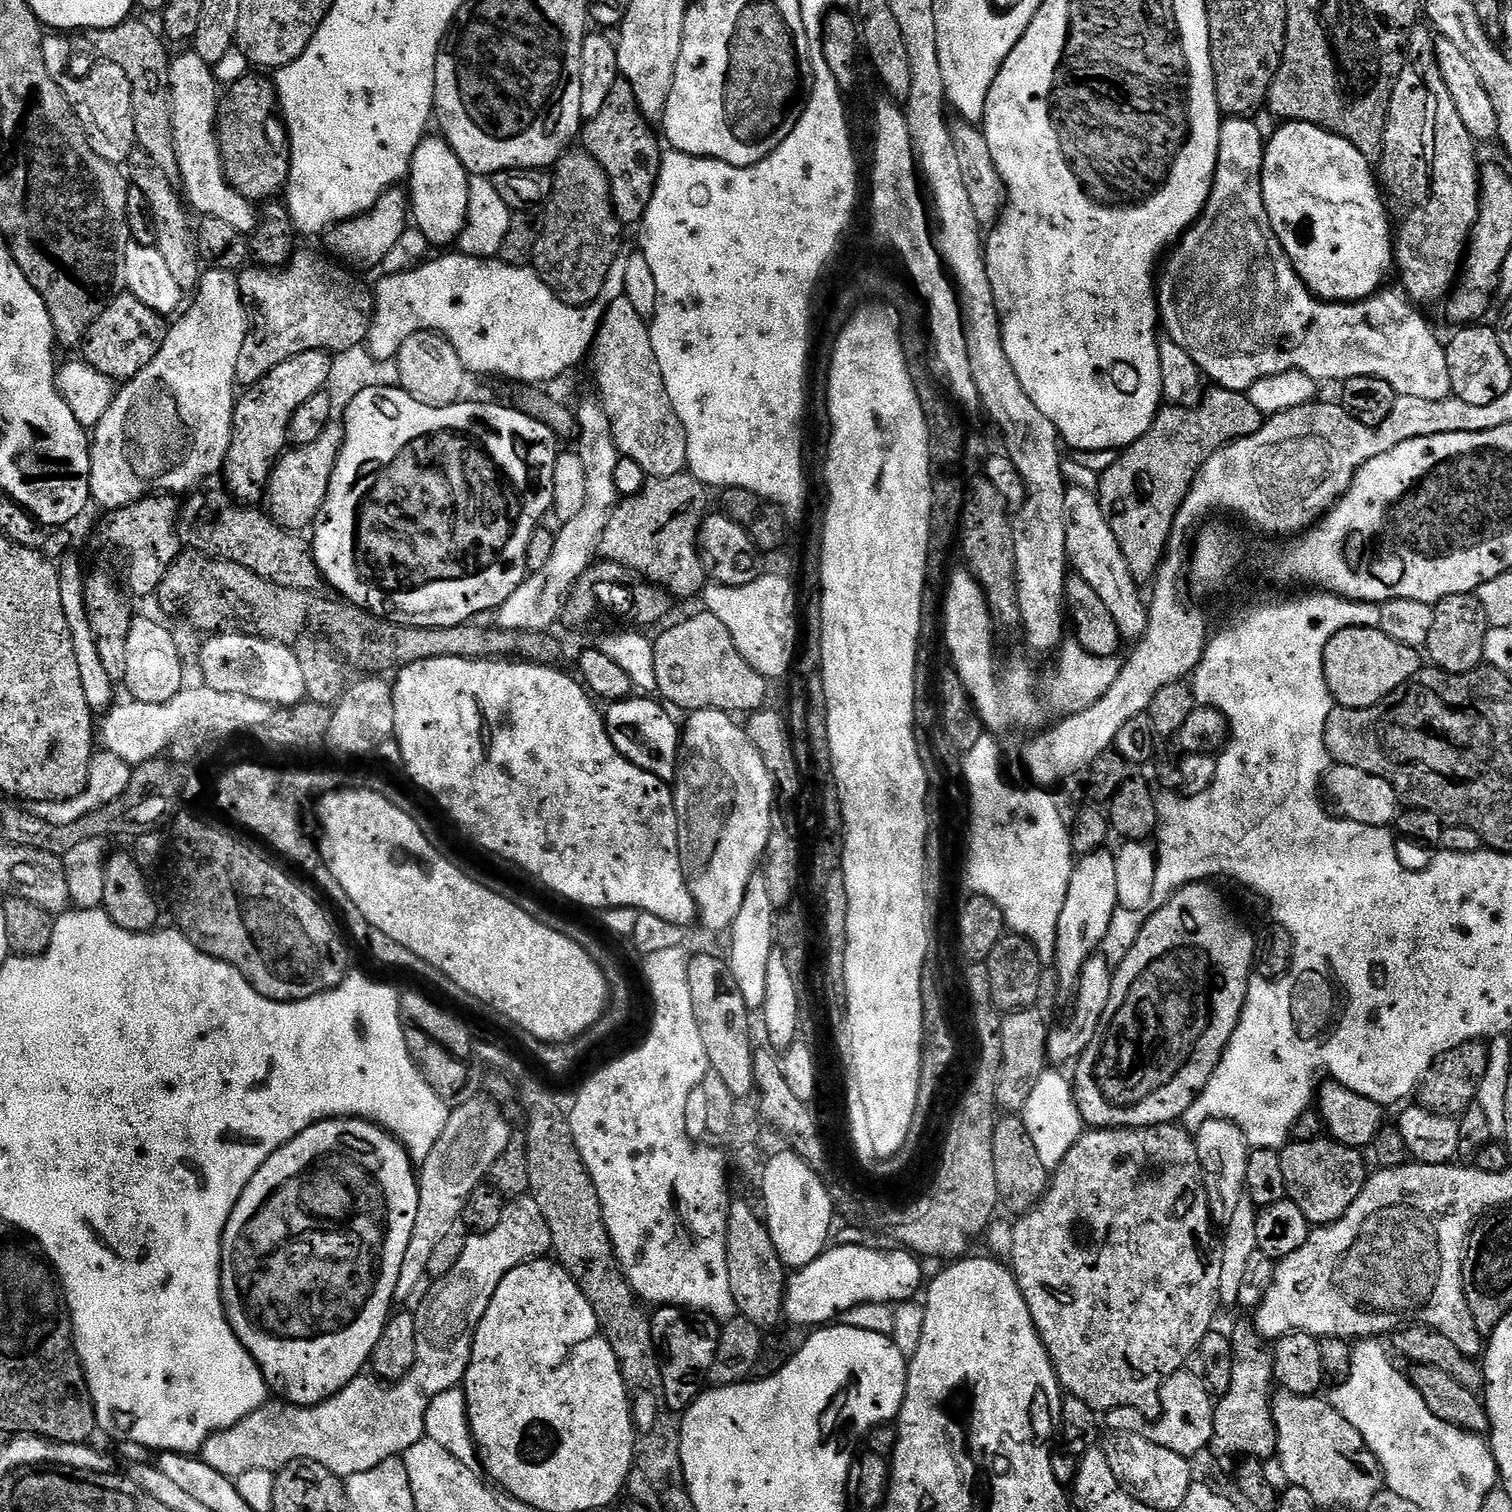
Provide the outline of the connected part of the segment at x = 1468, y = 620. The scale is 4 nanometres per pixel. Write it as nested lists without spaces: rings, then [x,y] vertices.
[[[1473,593],[1454,594],[1434,605],[1434,626],[1426,645],[1431,667],[1450,674],[1466,674],[1485,663],[1484,647],[1490,625],[1480,600]]]

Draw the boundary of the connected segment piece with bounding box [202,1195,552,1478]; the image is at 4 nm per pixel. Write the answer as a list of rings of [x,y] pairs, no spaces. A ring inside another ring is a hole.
[[[531,1195],[512,1198],[504,1205],[502,1222],[494,1226],[494,1230],[469,1235],[466,1250],[462,1250],[462,1258],[454,1265],[454,1270],[440,1280],[432,1280],[427,1285],[428,1293],[419,1297],[420,1305],[414,1308],[416,1329],[418,1330],[418,1350],[414,1358],[414,1366],[410,1374],[406,1374],[399,1382],[381,1382],[371,1375],[361,1374],[338,1393],[320,1404],[289,1404],[287,1402],[269,1402],[254,1410],[242,1422],[230,1426],[226,1430],[213,1434],[202,1449],[202,1459],[220,1474],[233,1478],[246,1474],[246,1470],[283,1470],[290,1464],[302,1460],[313,1460],[326,1466],[338,1477],[347,1478],[354,1474],[362,1474],[366,1470],[374,1470],[386,1458],[403,1457],[404,1453],[414,1446],[414,1442],[425,1439],[424,1427],[426,1414],[433,1411],[432,1400],[439,1401],[446,1390],[457,1387],[463,1381],[472,1343],[476,1337],[476,1328],[486,1314],[486,1306],[490,1306],[490,1298],[494,1298],[494,1290],[518,1266],[527,1264],[529,1260],[544,1258],[552,1247],[552,1231],[538,1210],[538,1202]]]

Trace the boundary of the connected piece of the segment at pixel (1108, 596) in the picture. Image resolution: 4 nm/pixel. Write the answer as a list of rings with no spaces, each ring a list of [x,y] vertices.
[[[1069,487],[1064,494],[1064,521],[1066,522],[1066,554],[1071,571],[1090,582],[1090,587],[1098,593],[1098,598],[1114,614],[1114,624],[1118,626],[1121,641],[1139,642],[1148,630],[1148,604],[1140,597],[1141,585],[1130,574],[1126,566],[1126,554],[1110,530],[1110,522],[1100,509],[1100,501],[1084,488]]]

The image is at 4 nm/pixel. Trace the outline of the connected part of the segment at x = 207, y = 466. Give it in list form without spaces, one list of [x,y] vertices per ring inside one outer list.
[[[205,271],[194,295],[196,305],[165,331],[162,350],[154,354],[154,362],[117,391],[110,410],[91,433],[92,476],[88,481],[91,499],[103,510],[125,508],[157,494],[191,493],[207,476],[217,475],[224,467],[238,399],[238,354],[242,354],[242,342],[246,342],[250,316],[240,296],[240,281],[231,272]]]

